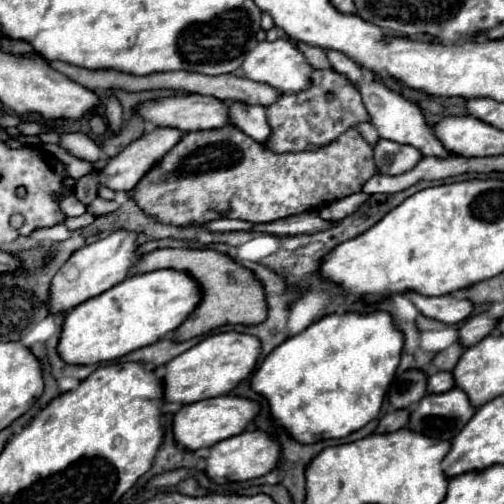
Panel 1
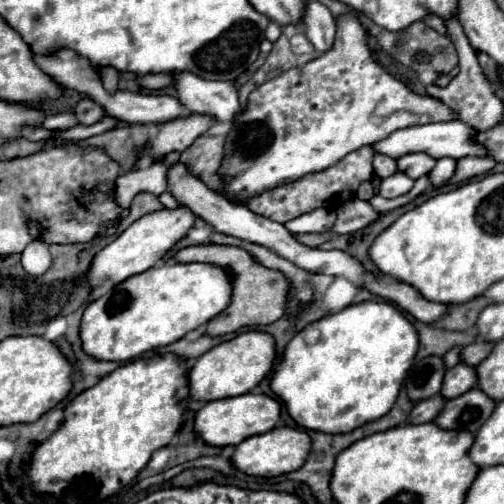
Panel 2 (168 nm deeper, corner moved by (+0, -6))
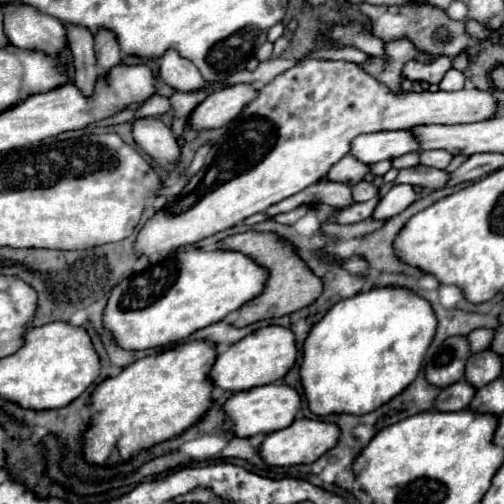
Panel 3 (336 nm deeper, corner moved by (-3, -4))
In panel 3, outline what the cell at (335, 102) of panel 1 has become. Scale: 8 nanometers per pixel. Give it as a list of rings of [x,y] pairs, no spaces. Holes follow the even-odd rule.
[[[304,58],[290,70],[278,74],[274,80],[258,90],[258,96],[244,106],[244,110],[226,126],[224,136],[210,148],[204,168],[184,186],[178,196],[170,196],[166,206],[156,212],[134,242],[134,254],[150,258],[158,252],[176,250],[180,246],[196,244],[206,236],[222,232],[256,212],[268,210],[272,204],[302,192],[306,186],[320,182],[328,170],[342,160],[352,140],[360,134],[384,132],[384,130],[408,130],[426,124],[466,124],[480,122],[496,112],[496,100],[492,94],[478,88],[464,88],[458,92],[392,92],[386,84],[378,82],[356,62]]]

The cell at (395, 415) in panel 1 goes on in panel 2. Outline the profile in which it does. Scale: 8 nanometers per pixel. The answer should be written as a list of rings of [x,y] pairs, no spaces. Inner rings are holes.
[[[435,396],[435,398],[427,398],[415,404],[409,422],[411,424],[423,424],[423,422],[431,422],[435,416],[439,416],[439,408],[443,408],[443,404],[447,402],[447,398],[443,396]]]

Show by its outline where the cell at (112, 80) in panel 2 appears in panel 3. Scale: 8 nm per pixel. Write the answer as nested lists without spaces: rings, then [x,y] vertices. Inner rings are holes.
[[[98,30],[94,34],[94,52],[96,52],[96,64],[106,72],[110,72],[122,60],[118,42],[114,34],[108,30]]]

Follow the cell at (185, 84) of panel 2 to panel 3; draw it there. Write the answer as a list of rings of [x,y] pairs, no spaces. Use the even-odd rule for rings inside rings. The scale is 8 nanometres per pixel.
[[[174,50],[160,58],[160,78],[178,92],[196,92],[206,84],[200,70],[190,60],[174,54]]]

